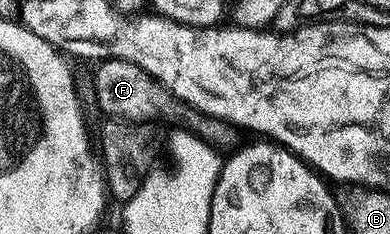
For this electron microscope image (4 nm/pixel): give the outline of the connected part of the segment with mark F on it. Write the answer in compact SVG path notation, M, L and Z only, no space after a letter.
M117 57L103 59L97 64L97 67L94 83L98 107L106 114L106 117L113 117L115 120L127 123L148 124L158 121L154 119L163 119L166 123L175 123L173 125L175 128L193 132L219 153L230 153L238 147L236 145L240 131L234 124L211 115L203 115L195 107L183 103L159 79L153 79L147 71L142 71L134 63L128 62L127 59Z

